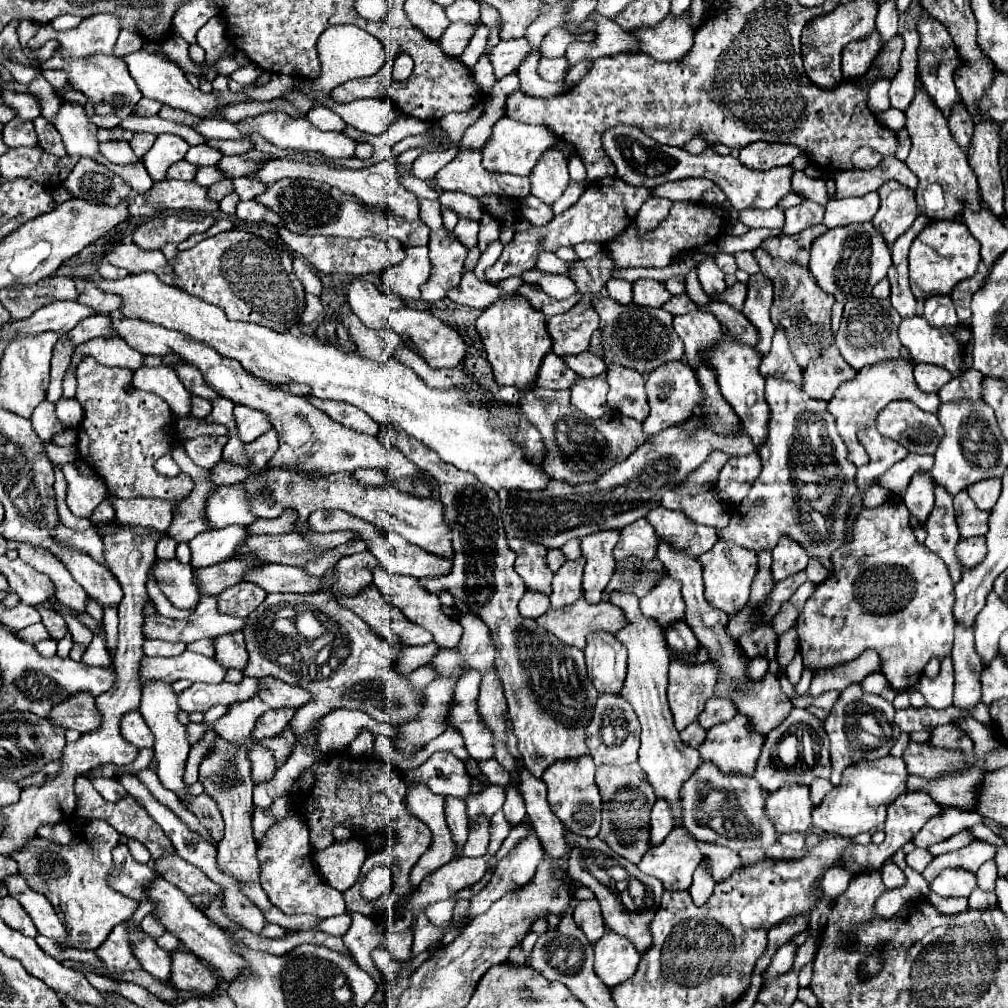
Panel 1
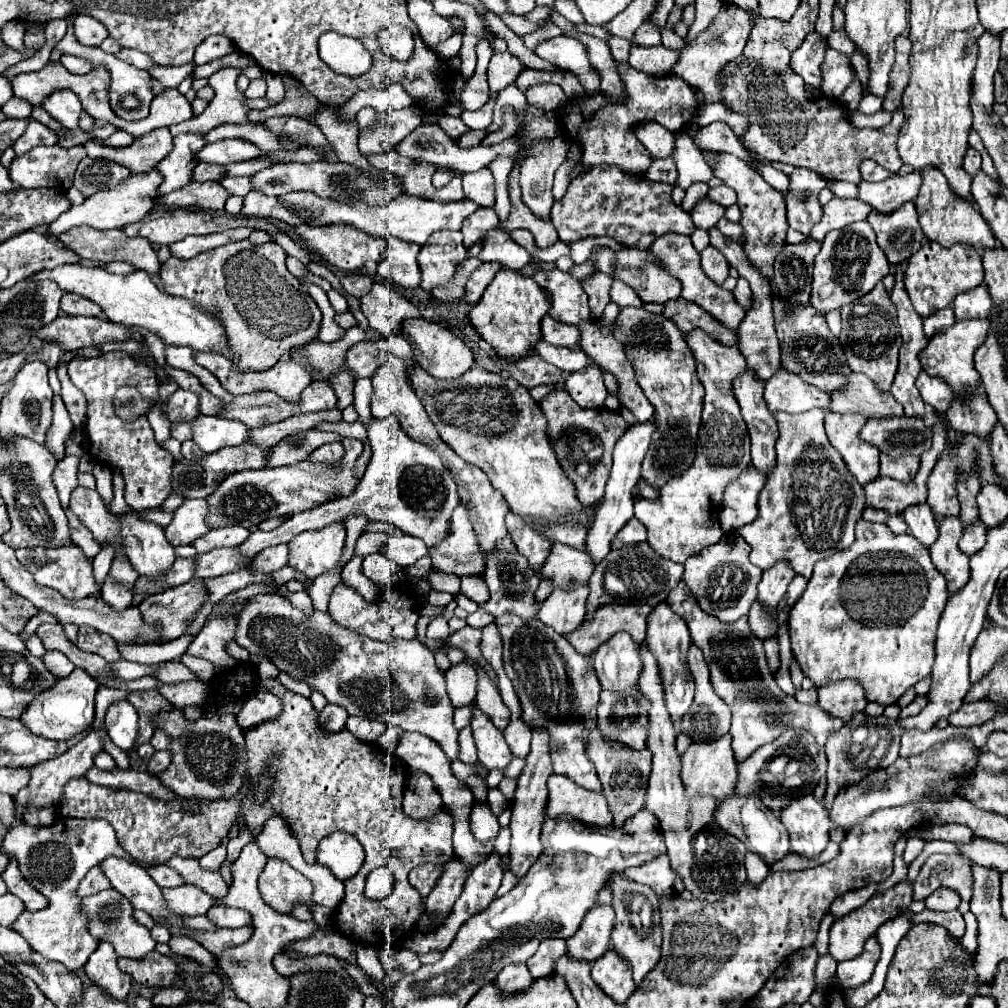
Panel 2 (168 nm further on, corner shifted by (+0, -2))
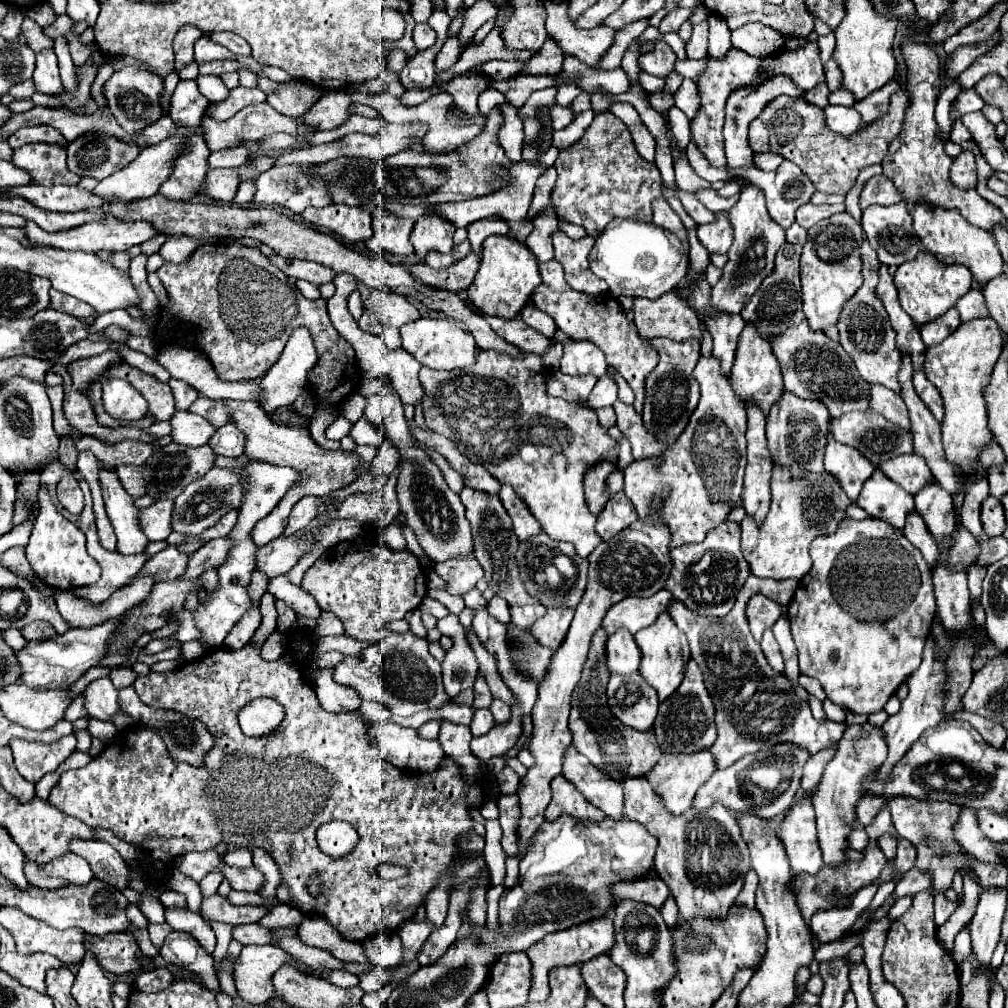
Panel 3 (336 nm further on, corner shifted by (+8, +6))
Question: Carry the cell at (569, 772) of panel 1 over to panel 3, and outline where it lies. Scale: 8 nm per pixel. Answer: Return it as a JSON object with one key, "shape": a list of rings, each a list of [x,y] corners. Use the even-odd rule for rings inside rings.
{"shape":[[[562,774],[552,780],[552,802],[546,808],[546,820],[554,820],[562,814],[570,814],[576,818],[602,820],[602,812],[594,808]]]}

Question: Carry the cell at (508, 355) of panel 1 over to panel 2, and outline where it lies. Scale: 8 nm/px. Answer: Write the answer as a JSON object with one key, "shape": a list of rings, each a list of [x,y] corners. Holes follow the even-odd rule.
{"shape":[[[502,268],[494,280],[484,290],[482,298],[470,310],[470,322],[476,332],[490,342],[496,356],[518,360],[528,356],[534,350],[534,344],[540,340],[540,320],[550,310],[550,300],[546,292],[532,280],[522,276],[518,270]]]}

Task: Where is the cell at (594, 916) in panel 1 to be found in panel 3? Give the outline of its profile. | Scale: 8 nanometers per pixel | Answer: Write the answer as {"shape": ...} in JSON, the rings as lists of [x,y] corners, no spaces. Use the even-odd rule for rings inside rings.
{"shape":[[[608,914],[602,916],[602,920],[590,920],[586,924],[566,928],[566,932],[554,932],[550,936],[544,936],[538,944],[530,946],[528,950],[528,956],[532,960],[532,976],[534,976],[534,988],[530,988],[528,1002],[544,1002],[548,998],[548,972],[552,968],[588,962],[594,956],[606,954],[612,948],[612,944],[614,944],[614,926]]]}

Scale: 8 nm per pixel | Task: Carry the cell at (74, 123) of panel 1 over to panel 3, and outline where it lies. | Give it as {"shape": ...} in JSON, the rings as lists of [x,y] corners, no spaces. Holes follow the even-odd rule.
{"shape":[[[44,50],[36,54],[36,70],[32,80],[36,84],[36,92],[48,94],[48,96],[58,96],[64,92],[54,50]]]}

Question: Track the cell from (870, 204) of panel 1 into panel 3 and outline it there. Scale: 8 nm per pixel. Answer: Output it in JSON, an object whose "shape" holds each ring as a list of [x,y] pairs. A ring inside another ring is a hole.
{"shape":[[[804,204],[796,210],[796,222],[808,230],[814,224],[818,224],[818,220],[830,218],[832,214],[838,214],[844,210],[846,210],[844,204],[818,204],[818,206],[816,204]]]}

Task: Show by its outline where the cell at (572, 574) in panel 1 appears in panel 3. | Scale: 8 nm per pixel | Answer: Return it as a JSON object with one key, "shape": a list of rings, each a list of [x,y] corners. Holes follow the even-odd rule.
{"shape":[[[546,608],[546,614],[532,624],[530,632],[540,644],[556,650],[570,628],[572,616],[574,616],[572,608]]]}

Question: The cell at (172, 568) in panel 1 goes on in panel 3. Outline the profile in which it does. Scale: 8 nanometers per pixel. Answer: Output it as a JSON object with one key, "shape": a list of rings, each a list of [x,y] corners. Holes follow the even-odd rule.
{"shape":[[[100,464],[100,486],[104,494],[106,514],[118,536],[120,554],[142,554],[146,552],[148,538],[140,526],[140,510],[134,504],[134,498],[122,488],[118,476],[108,472]]]}

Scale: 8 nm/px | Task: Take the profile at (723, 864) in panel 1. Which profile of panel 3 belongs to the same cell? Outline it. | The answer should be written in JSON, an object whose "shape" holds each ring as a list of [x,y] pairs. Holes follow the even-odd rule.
{"shape":[[[644,778],[634,782],[640,784],[630,784],[624,788],[624,814],[644,824],[648,832],[658,838],[656,872],[674,894],[680,916],[686,920],[692,920],[694,916],[724,918],[742,890],[746,872],[750,870],[748,846],[742,840],[734,814],[722,804],[712,804],[704,812],[690,810],[682,816],[670,816],[670,812],[662,808],[662,798],[658,792],[654,792]]]}

